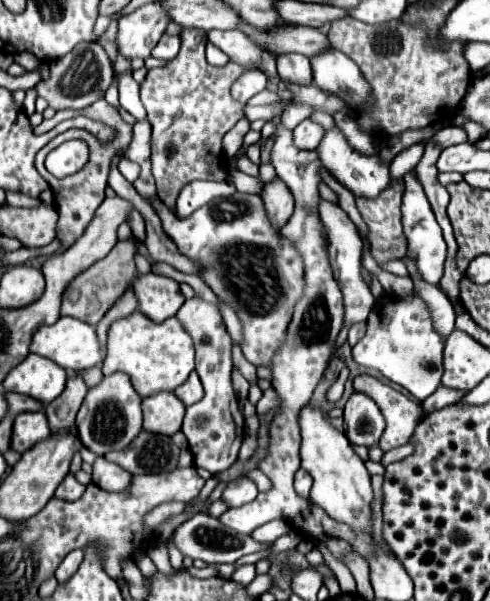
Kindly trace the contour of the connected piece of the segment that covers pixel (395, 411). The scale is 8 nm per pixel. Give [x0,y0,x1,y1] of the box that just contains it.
[353,375,423,451]

